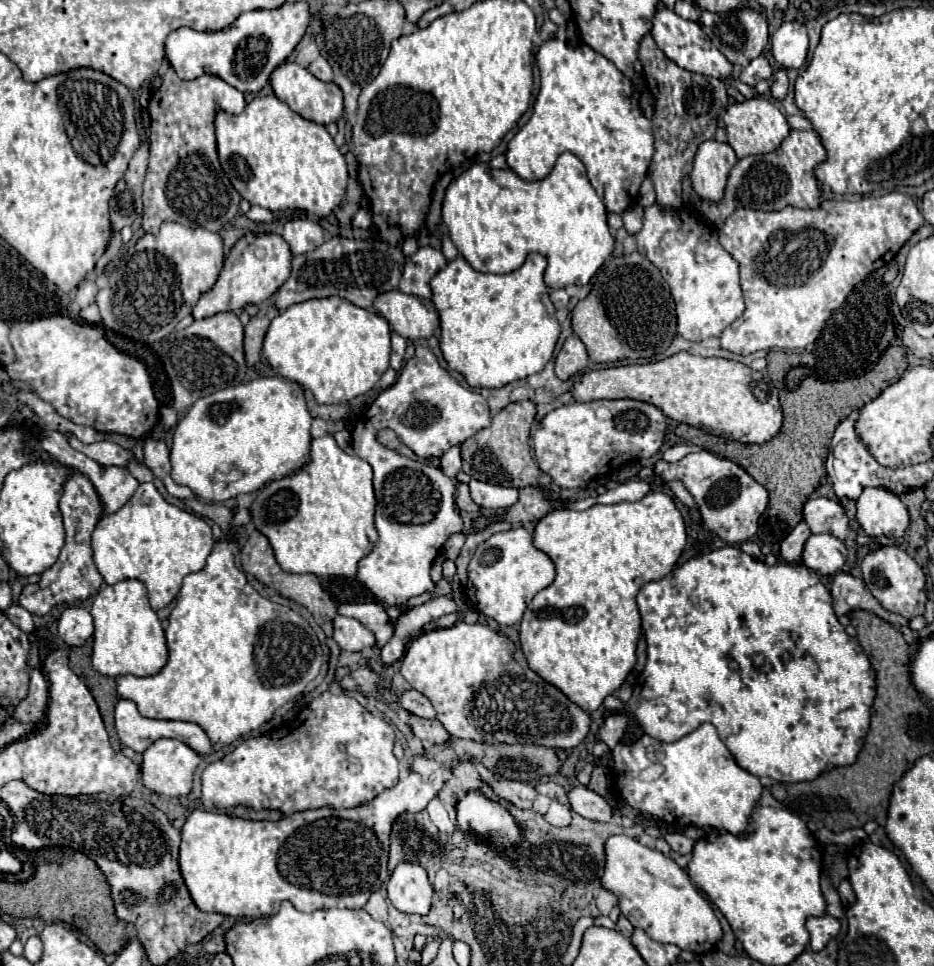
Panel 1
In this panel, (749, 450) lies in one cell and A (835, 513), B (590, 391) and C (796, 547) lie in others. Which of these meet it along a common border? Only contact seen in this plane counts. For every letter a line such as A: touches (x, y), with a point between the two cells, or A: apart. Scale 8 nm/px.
A: touches (803, 508)
B: touches (737, 440)
C: touches (788, 533)

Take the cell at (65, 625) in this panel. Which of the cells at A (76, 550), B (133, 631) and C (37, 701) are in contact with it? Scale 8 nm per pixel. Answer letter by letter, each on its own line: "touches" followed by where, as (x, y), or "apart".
A: touches (71, 604)
B: touches (92, 620)
C: apart

